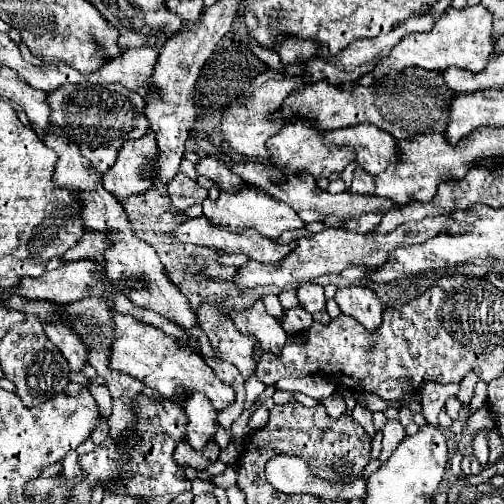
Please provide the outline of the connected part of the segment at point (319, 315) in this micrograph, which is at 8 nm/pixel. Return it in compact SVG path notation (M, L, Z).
M303 283L297 289L297 297L299 303L305 307L307 313L311 313L311 317L315 321L323 321L327 323L331 317L325 311L325 295L323 295L323 287L315 285L315 283Z

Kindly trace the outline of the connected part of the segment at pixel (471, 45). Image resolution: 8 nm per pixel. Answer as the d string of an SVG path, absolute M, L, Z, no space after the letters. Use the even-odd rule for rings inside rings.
M483 5L453 9L449 7L433 25L429 33L411 33L405 35L383 59L375 65L375 79L387 75L391 71L403 71L407 67L421 67L429 71L443 71L447 67L459 69L483 69L493 55L491 45L491 13Z

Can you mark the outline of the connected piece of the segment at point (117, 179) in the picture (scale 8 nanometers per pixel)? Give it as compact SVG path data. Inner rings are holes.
M147 131L141 139L125 141L117 163L105 173L103 187L113 193L119 201L133 193L143 193L153 185L151 161L157 159L159 149L155 141L155 133Z

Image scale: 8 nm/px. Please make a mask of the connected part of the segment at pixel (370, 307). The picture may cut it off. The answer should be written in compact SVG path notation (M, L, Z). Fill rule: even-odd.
M345 287L335 293L335 301L345 315L355 317L365 329L377 329L383 313L379 295L367 287Z

